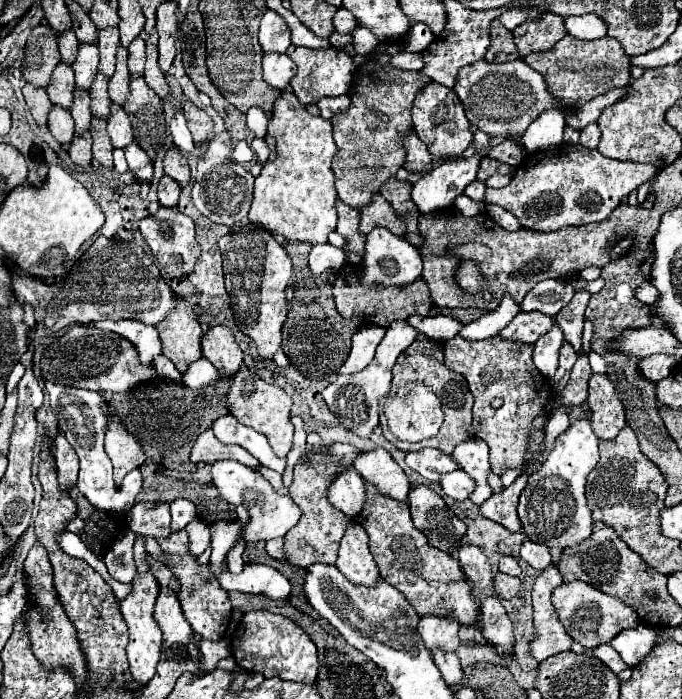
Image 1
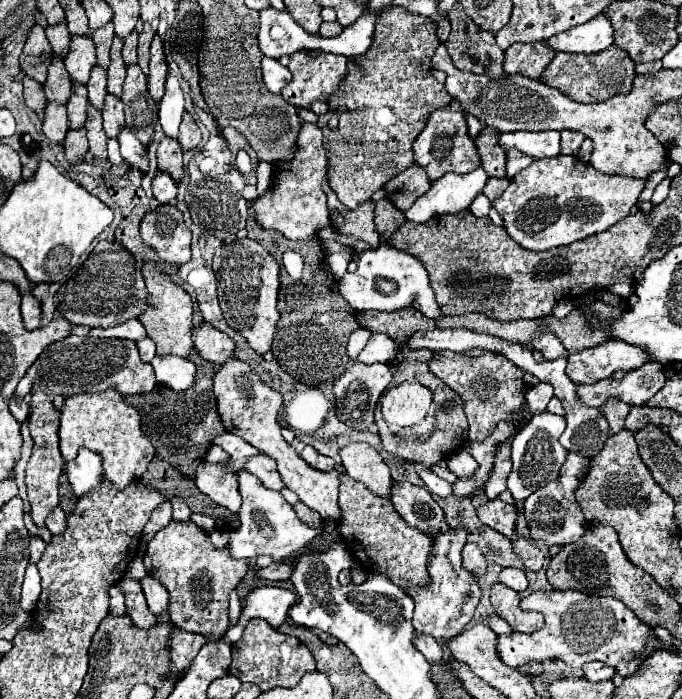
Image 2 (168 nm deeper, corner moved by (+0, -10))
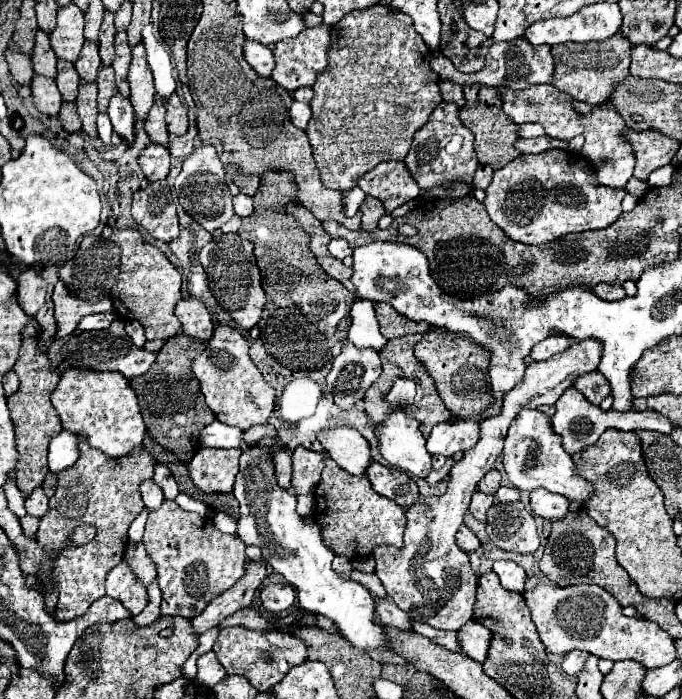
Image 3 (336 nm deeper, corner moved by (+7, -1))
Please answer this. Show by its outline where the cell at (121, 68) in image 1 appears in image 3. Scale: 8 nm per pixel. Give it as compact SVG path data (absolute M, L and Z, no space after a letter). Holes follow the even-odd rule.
M105 10L105 18L101 24L101 34L99 34L99 54L105 66L111 66L113 62L113 38L115 38L115 26L113 26L113 14Z

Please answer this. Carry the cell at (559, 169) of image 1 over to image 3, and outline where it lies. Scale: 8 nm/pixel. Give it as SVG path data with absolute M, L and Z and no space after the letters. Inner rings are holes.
M547 150L541 154L523 154L511 160L501 170L493 172L493 180L485 190L485 208L491 220L511 238L523 244L549 244L561 236L571 232L585 232L585 230L599 230L611 226L621 216L621 200L627 194L625 190L615 190L609 186L601 186L595 178L591 164L573 152L563 150Z

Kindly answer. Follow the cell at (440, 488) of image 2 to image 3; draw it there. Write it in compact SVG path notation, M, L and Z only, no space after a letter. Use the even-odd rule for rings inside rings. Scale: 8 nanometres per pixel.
M395 408L387 418L375 426L379 440L379 454L389 466L401 468L417 478L425 478L431 470L431 454L425 450L425 436L419 430L419 422L411 418L403 408Z

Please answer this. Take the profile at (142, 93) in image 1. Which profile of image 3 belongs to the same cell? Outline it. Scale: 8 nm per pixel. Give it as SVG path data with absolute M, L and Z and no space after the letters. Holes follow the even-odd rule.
M117 32L117 36L115 36L115 60L113 60L111 66L115 68L117 88L121 90L121 94L125 98L129 98L129 82L127 82L129 62L131 62L131 48L127 44L127 34L125 32Z

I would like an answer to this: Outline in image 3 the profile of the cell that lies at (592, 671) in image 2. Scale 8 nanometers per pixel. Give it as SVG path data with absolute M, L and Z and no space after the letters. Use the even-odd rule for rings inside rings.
M573 650L573 652L569 652L569 654L563 658L563 662L561 662L561 670L563 670L563 674L567 674L567 676L575 676L575 674L583 668L587 656L589 656L589 654L587 654L587 652L581 652L581 650Z

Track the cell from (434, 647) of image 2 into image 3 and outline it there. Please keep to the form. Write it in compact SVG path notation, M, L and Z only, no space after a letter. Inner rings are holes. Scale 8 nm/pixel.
M375 598L375 606L377 606L377 616L381 618L381 624L387 624L399 630L411 630L411 618L403 610L399 610L395 602L387 598Z

